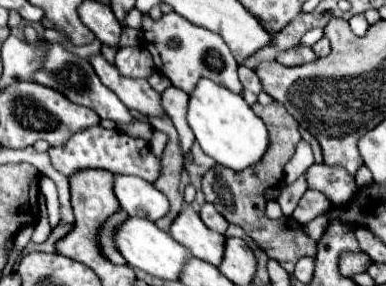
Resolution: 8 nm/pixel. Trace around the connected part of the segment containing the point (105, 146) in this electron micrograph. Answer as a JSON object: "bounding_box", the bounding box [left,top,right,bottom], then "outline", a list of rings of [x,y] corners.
{"bounding_box":[48,127,160,183],"outline":[[[90,127],[90,129],[78,131],[70,137],[66,145],[50,149],[48,155],[52,159],[52,165],[66,177],[84,169],[106,169],[106,171],[112,171],[114,175],[136,175],[152,183],[160,173],[160,159],[152,155],[148,143],[142,139],[128,137],[118,129],[110,131],[104,127]]]}

